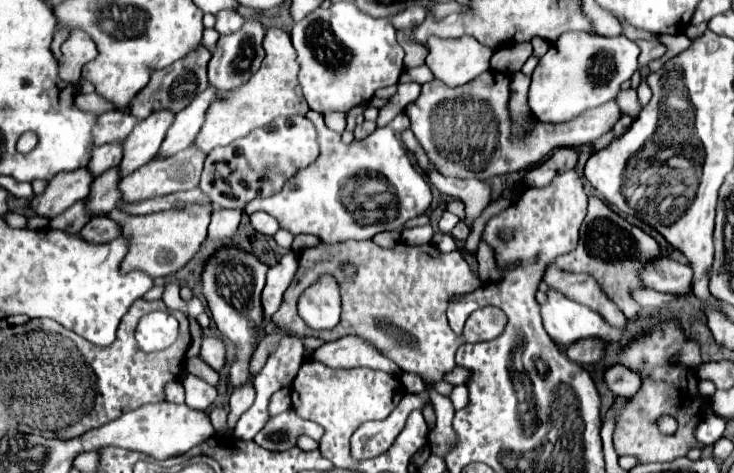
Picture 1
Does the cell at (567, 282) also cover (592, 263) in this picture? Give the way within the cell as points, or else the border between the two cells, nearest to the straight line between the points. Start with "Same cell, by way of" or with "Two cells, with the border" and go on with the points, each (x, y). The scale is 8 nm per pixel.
Two cells, with the border (556, 264), (562, 272), (591, 276), (598, 283), (598, 288), (601, 288), (602, 292), (605, 292), (605, 295), (618, 307), (618, 310), (621, 310)

